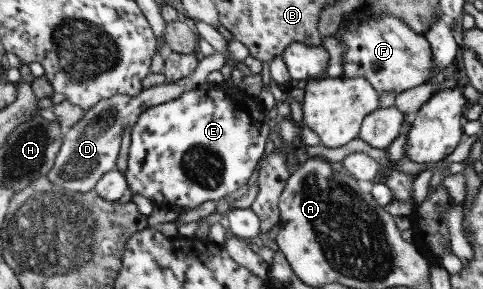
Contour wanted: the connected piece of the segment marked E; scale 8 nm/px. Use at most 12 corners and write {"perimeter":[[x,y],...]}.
{"perimeter":[[213,86],[131,126],[131,196],[189,209],[246,184],[269,127]]}

